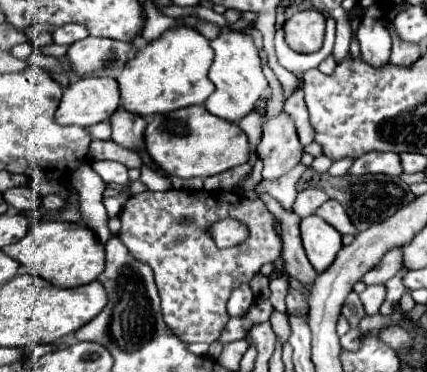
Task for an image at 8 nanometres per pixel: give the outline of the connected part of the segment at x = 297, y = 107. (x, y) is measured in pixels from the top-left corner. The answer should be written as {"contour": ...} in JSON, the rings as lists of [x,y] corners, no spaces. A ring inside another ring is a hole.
{"contour":[[[302,90],[294,92],[294,94],[286,100],[283,108],[284,112],[294,120],[294,126],[296,126],[296,130],[298,130],[300,140],[302,140],[302,142],[306,140],[306,144],[310,144],[310,142],[314,140],[314,130],[310,128],[310,122],[308,122],[308,108],[306,108],[306,104],[304,104],[304,92],[302,92]]]}

